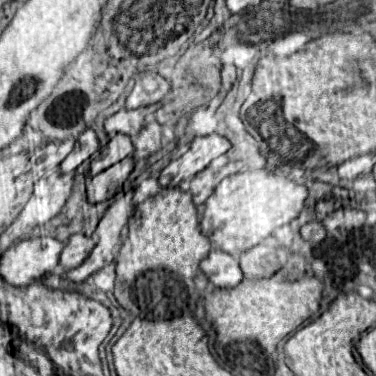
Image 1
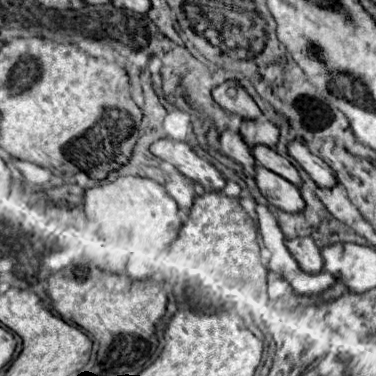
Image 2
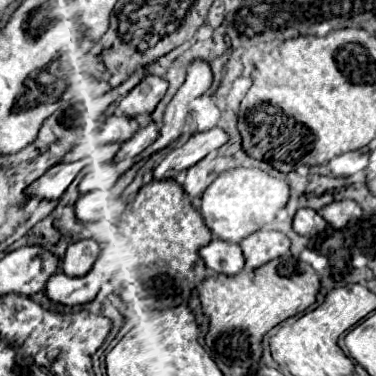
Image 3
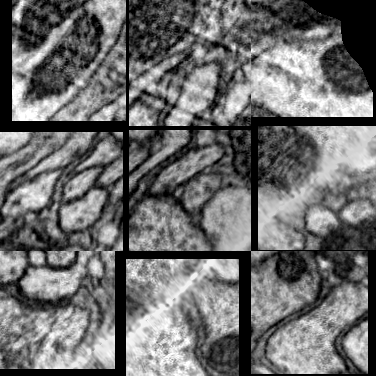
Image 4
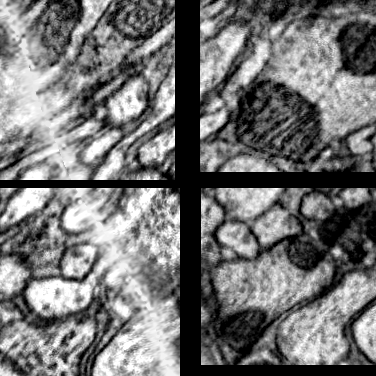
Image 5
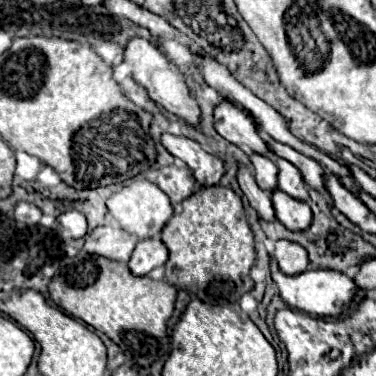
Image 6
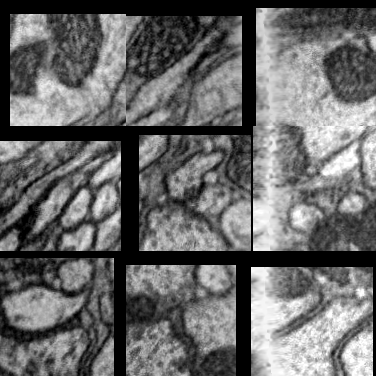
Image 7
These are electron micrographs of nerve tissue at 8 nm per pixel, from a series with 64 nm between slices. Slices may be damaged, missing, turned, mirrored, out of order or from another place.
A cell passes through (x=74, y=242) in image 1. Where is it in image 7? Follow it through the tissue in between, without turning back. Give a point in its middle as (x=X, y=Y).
(x=77, y=275)

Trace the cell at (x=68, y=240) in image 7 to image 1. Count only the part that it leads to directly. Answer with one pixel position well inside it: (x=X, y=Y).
(x=103, y=187)

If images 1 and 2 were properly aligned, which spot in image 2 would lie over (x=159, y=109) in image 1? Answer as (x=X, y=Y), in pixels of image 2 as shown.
(x=223, y=112)

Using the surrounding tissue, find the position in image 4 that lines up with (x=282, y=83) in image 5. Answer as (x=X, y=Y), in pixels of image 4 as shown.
(x=263, y=105)

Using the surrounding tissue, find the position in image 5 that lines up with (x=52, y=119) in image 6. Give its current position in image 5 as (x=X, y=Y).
(x=332, y=94)

